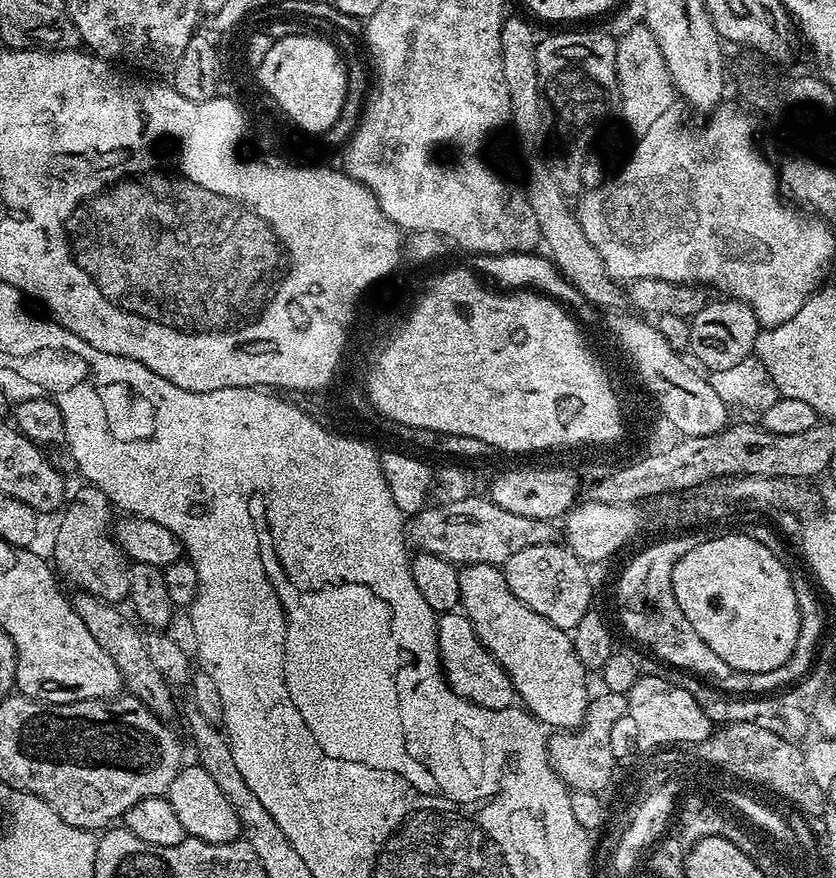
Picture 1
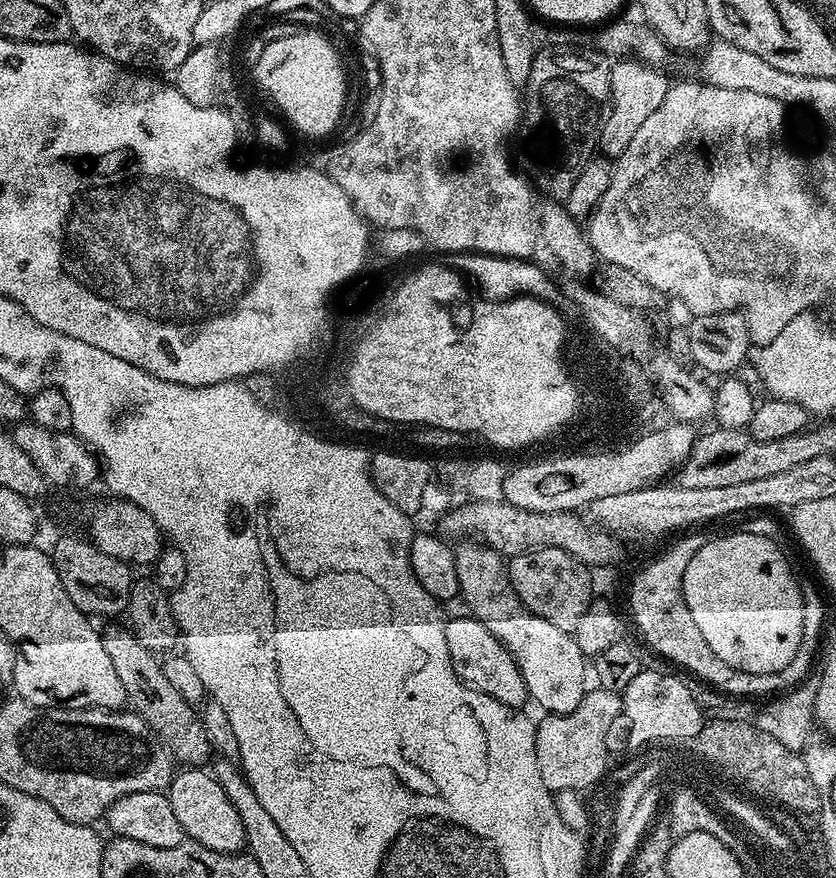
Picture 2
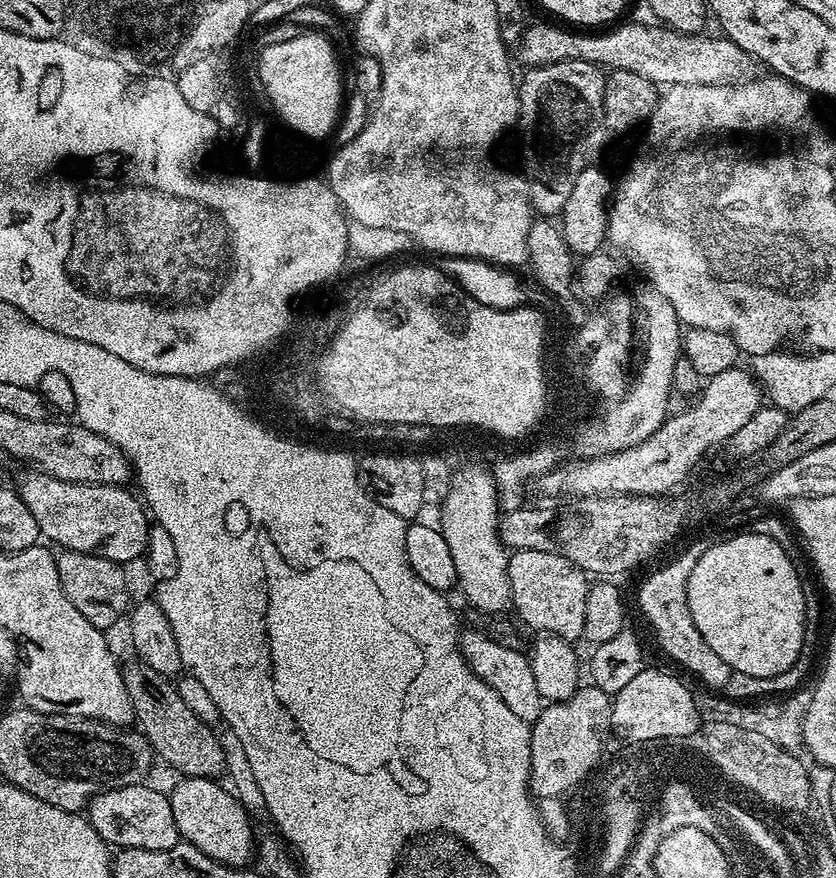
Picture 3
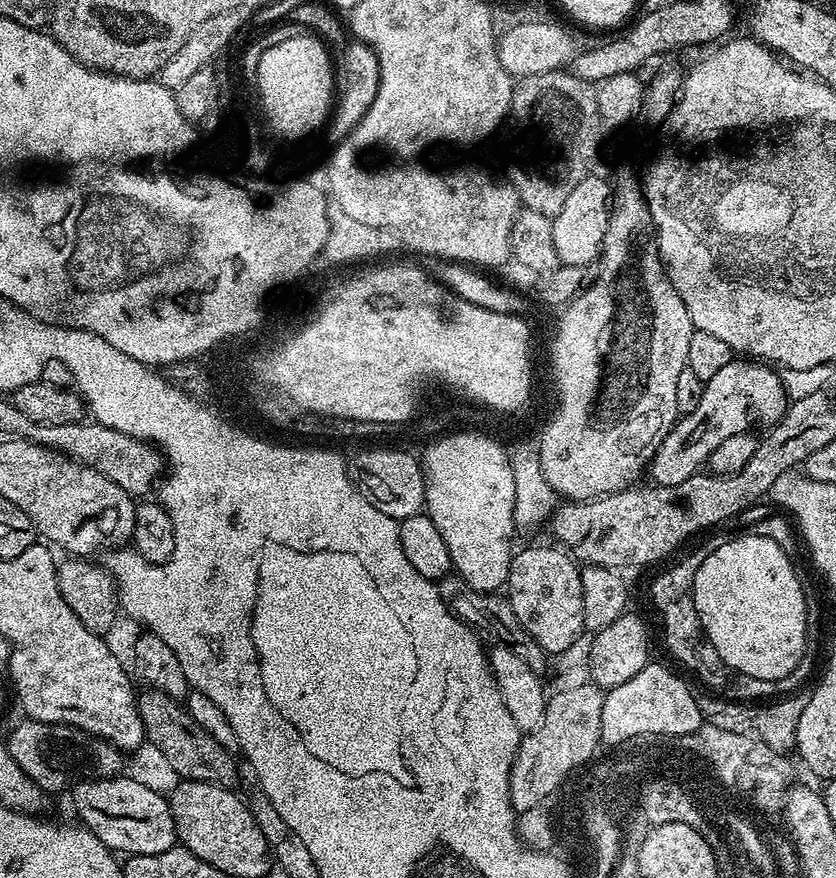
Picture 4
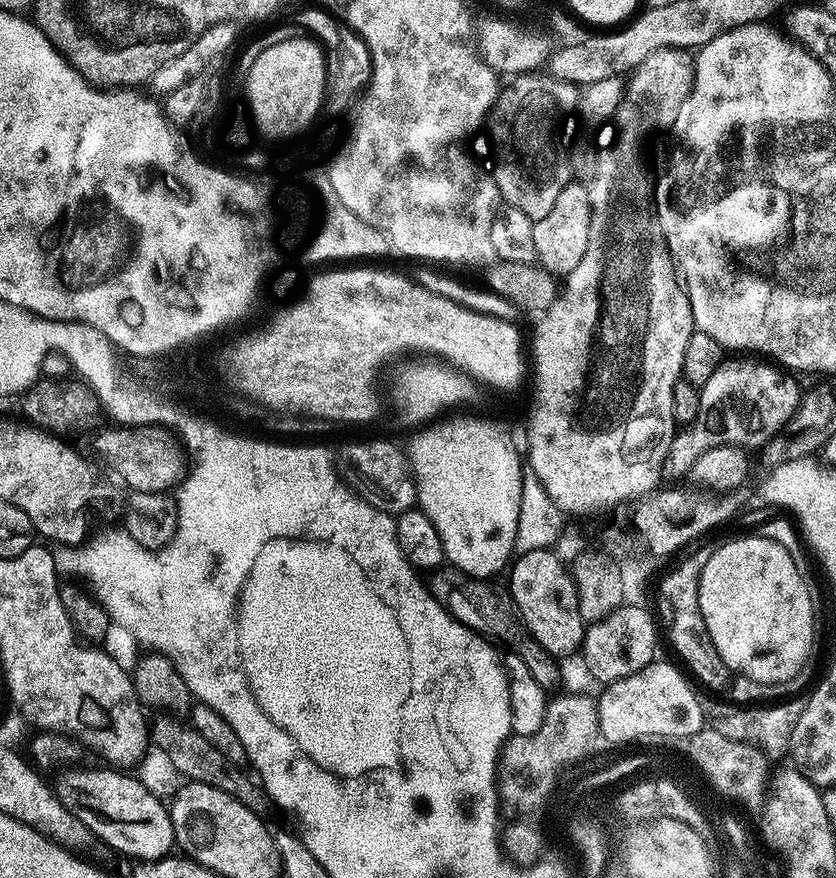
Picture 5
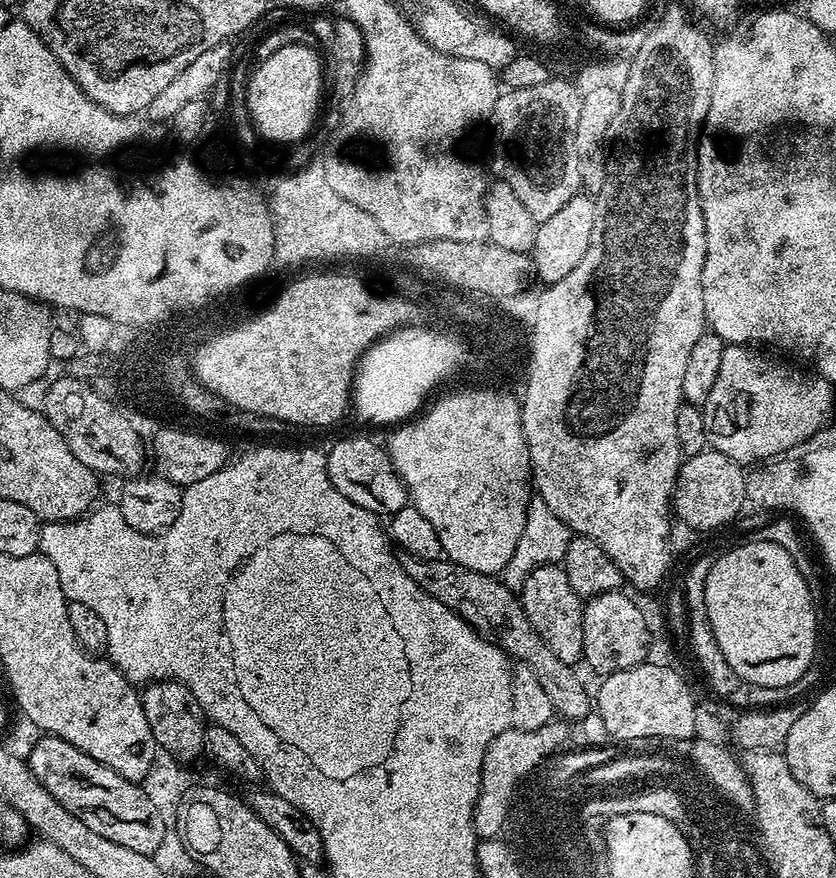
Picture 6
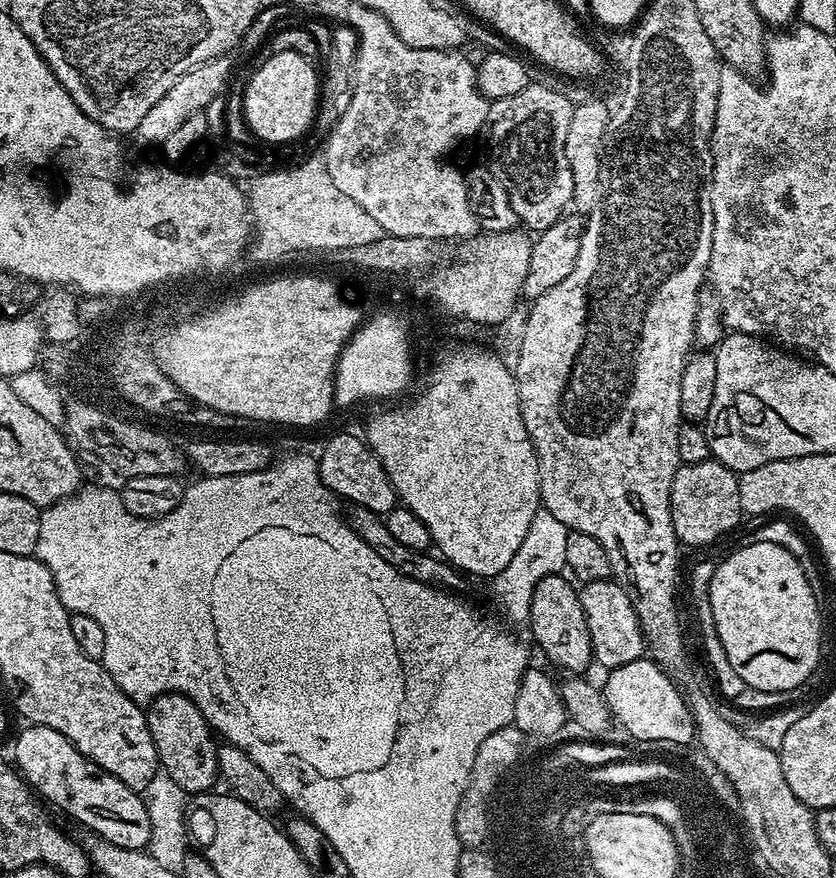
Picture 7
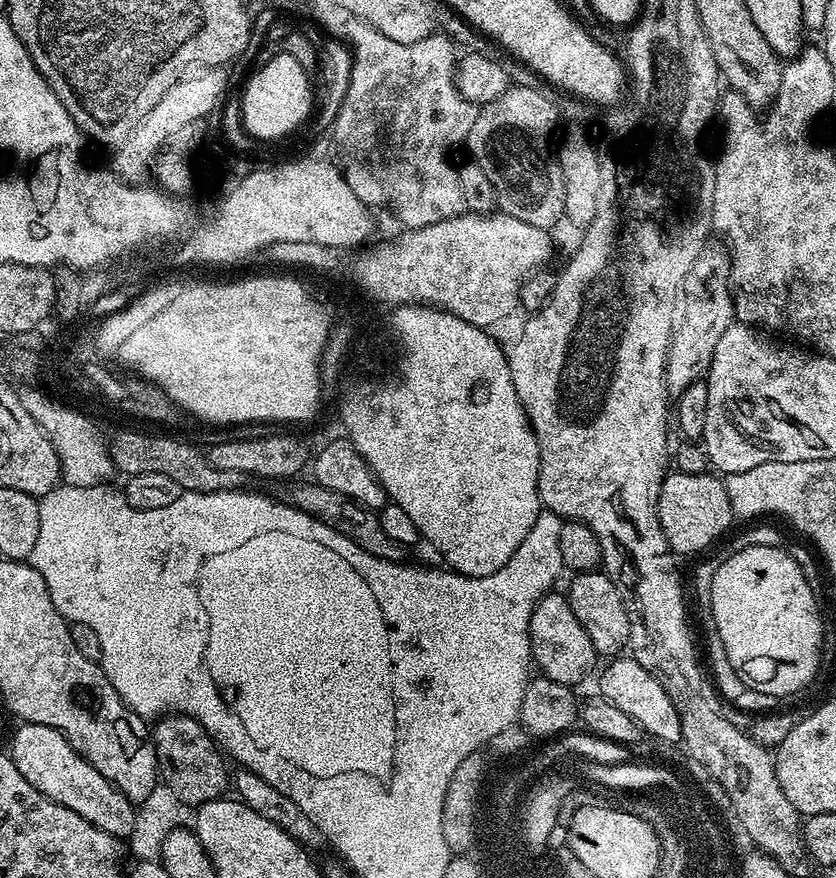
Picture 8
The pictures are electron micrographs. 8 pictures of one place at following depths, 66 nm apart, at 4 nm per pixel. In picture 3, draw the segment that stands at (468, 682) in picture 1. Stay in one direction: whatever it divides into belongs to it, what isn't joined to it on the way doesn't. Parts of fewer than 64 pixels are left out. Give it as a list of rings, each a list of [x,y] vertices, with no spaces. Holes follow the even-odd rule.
[[[480,632],[459,633],[460,653],[463,654],[464,660],[470,670],[478,678],[482,678],[482,682],[486,682],[486,686],[490,686],[494,694],[498,694],[498,698],[502,698],[502,702],[506,702],[506,706],[514,710],[514,714],[518,714],[518,718],[535,722],[540,717],[542,701],[538,694],[538,682],[534,682],[531,659],[525,653],[523,656],[520,648],[502,646],[485,633],[484,636]]]

